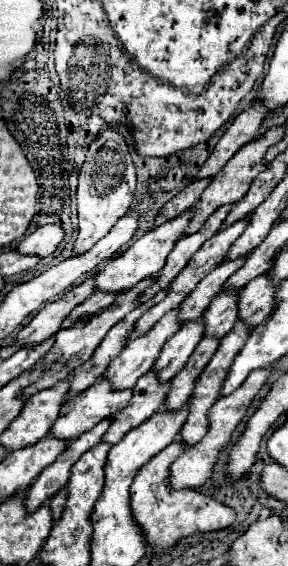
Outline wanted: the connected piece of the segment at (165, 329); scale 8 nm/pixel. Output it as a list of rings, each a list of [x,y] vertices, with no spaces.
[[[180,308],[166,312],[166,316],[162,316],[152,326],[152,330],[130,340],[126,344],[126,348],[120,352],[120,356],[110,362],[108,372],[104,372],[104,376],[108,376],[112,380],[114,388],[118,388],[118,390],[134,388],[136,380],[154,366],[156,356],[160,356],[160,350],[164,348],[164,344],[182,326],[178,320],[178,312],[180,312]]]

